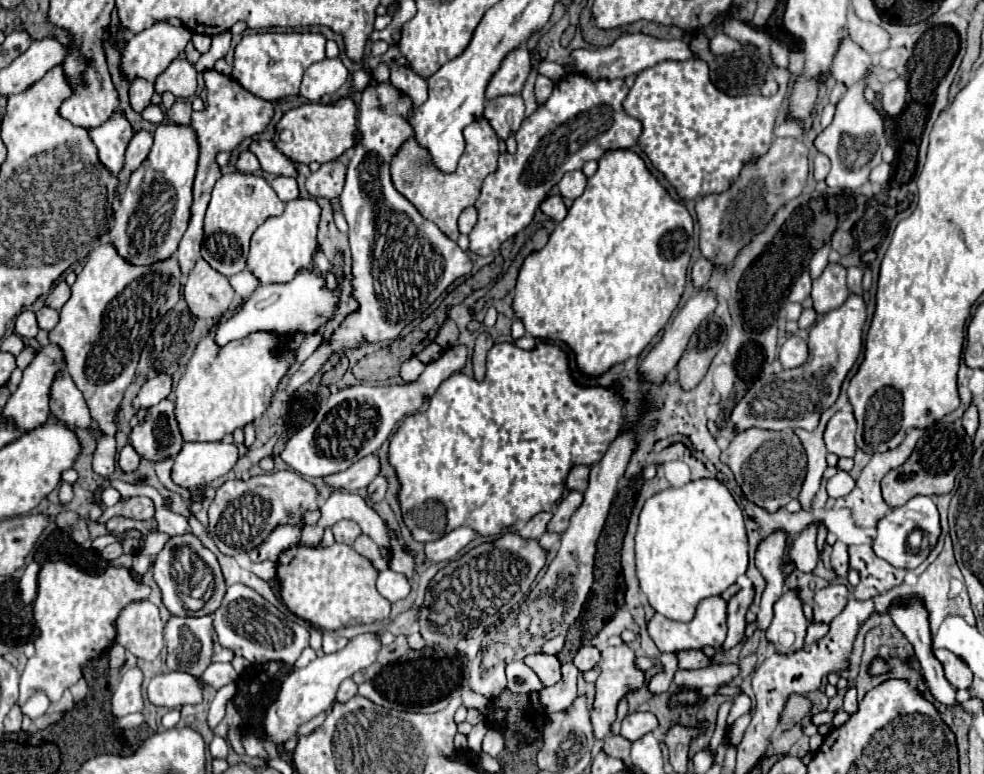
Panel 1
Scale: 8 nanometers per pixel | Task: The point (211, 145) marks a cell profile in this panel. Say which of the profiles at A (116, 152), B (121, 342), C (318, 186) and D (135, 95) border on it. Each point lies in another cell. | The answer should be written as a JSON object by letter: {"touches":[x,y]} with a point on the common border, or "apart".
{"A":"apart","B":{"touches":[179,265]},"C":"apart","D":"apart"}

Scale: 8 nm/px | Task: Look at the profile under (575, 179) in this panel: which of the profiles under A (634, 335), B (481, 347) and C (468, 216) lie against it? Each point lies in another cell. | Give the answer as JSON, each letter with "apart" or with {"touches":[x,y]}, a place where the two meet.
{"A":{"touches":[584,190]},"B":"apart","C":"apart"}

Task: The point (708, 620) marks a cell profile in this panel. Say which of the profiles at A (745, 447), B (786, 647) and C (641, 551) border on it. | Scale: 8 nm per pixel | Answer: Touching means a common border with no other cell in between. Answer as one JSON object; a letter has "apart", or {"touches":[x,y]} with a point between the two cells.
{"A":"apart","B":"apart","C":{"touches":[694,611]}}

